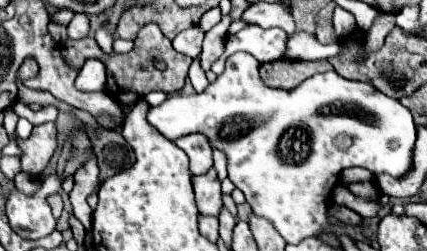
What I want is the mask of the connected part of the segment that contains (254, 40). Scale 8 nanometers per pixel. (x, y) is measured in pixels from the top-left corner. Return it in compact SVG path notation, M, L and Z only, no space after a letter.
M247 25L239 33L227 37L225 53L221 55L219 61L213 63L211 71L221 75L227 57L231 57L237 51L245 51L253 55L259 63L277 61L285 53L285 41L287 41L287 33L283 29L261 29L259 25Z

